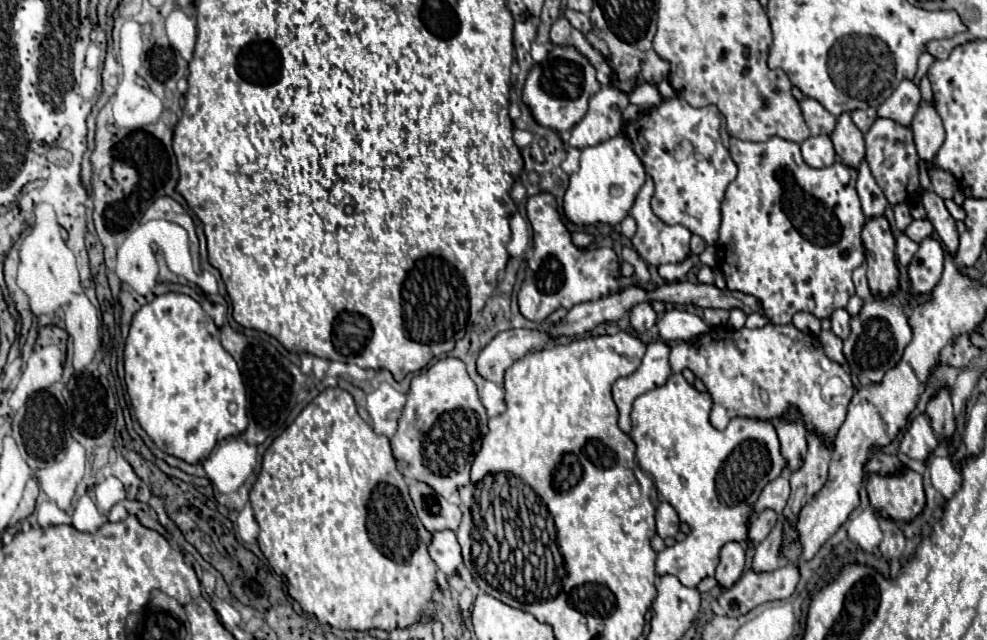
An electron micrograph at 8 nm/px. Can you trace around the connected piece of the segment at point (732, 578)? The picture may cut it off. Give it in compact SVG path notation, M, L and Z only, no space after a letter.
M728 542L720 550L720 564L716 568L716 580L720 586L732 586L744 570L744 548L740 542Z

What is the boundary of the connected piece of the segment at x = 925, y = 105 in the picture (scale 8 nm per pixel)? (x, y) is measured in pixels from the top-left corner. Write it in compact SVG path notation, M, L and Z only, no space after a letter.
M922 102L912 120L912 132L918 156L932 160L944 142L944 126L932 102Z

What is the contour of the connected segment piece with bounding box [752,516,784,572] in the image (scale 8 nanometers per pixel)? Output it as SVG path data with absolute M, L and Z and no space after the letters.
M778 516L778 524L772 528L768 538L756 546L754 564L752 564L754 570L768 572L768 570L776 570L780 566L778 548L782 542L782 534L784 534L784 516Z

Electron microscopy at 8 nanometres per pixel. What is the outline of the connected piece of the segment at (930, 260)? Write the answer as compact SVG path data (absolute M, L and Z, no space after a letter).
M924 238L924 242L920 242L920 248L908 266L910 298L930 294L936 282L940 282L942 266L944 266L944 250L940 242L934 238Z

